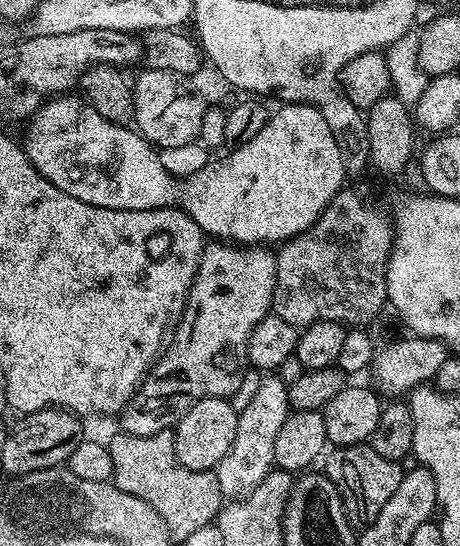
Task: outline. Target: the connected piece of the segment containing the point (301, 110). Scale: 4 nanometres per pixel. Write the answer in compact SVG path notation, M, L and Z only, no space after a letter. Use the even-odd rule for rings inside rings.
M76 94L45 100L30 118L29 124L32 125L28 128L28 141L23 141L22 147L46 182L70 194L70 198L78 198L78 202L110 210L154 210L175 205L198 222L205 237L236 246L279 246L306 231L346 184L344 152L330 126L326 126L326 118L322 118L312 104L285 103L281 108L284 108L281 112L273 111L269 115L266 126L262 126L250 142L235 145L229 156L213 159L192 176L183 177L179 183L177 177L163 168L159 151L139 132L107 121Z

